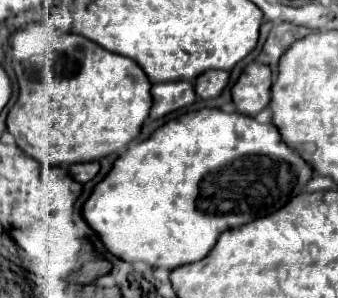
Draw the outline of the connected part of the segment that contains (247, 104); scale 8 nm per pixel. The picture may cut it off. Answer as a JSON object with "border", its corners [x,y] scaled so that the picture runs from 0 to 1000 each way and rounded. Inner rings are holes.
{"border":[[[740,211],[710,245],[704,272],[680,299],[686,346],[704,379],[751,393],[799,346],[805,238],[787,218]]]}

